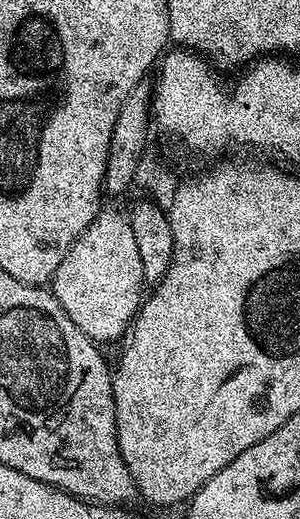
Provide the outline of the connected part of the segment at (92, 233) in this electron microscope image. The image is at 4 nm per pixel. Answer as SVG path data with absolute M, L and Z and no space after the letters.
M100 210L95 220L77 237L55 270L49 290L65 309L69 321L97 345L122 340L139 313L145 290L141 256L133 237L130 218Z

